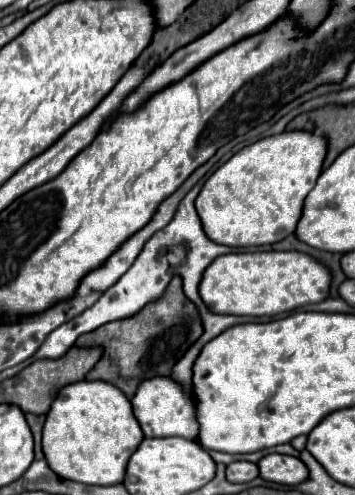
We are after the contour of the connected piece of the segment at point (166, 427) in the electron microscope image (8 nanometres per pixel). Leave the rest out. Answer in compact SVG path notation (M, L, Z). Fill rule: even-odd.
M160 376L142 382L132 398L132 410L144 432L144 438L160 438L160 436L182 436L188 440L196 438L198 422L194 406L196 400L192 396L186 396L172 378L160 378Z

